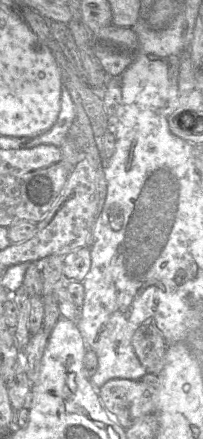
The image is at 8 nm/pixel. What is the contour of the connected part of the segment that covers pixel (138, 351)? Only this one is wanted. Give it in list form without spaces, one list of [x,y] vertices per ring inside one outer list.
[[[152,323],[141,324],[132,337],[134,352],[149,374],[160,375],[165,366],[168,345]]]

